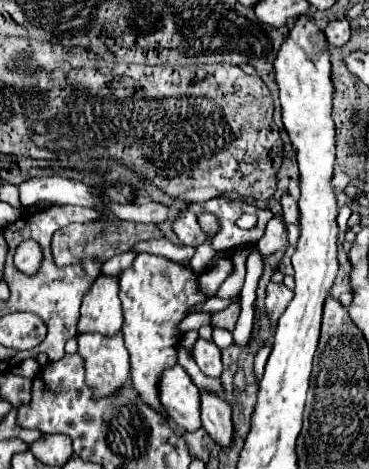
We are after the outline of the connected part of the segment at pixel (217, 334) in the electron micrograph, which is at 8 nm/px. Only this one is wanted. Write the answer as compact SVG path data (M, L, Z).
M212 327L212 339L219 349L224 349L226 345L230 345L233 342L233 335L230 331L224 331L224 329L216 329Z

